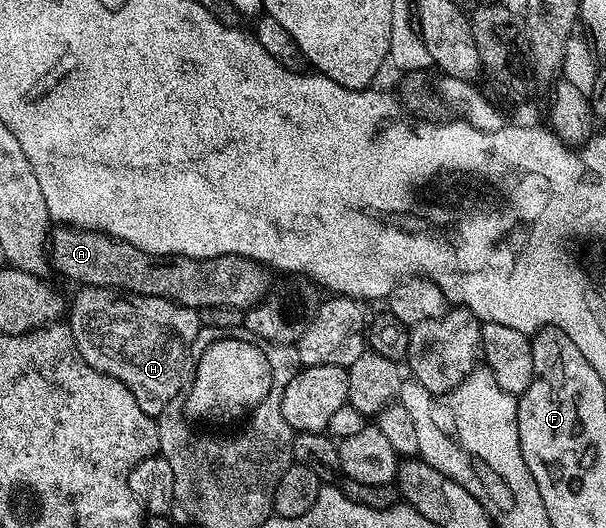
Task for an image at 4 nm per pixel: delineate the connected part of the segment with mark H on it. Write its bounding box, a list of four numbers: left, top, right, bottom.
[69,285,201,419]

